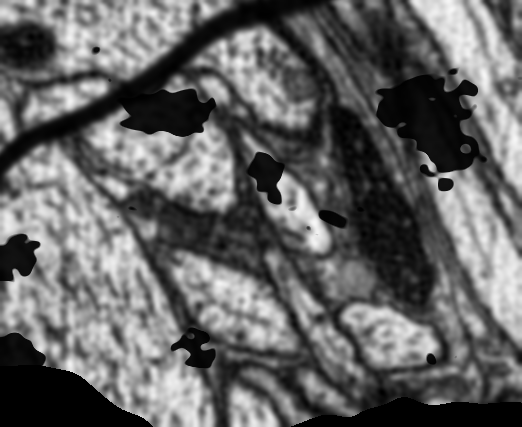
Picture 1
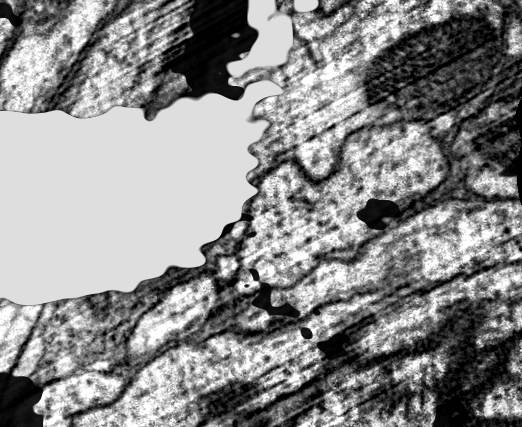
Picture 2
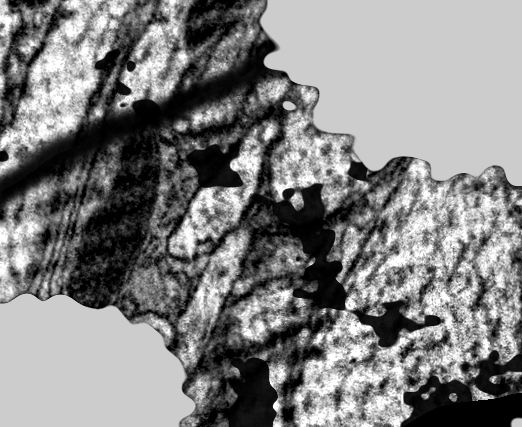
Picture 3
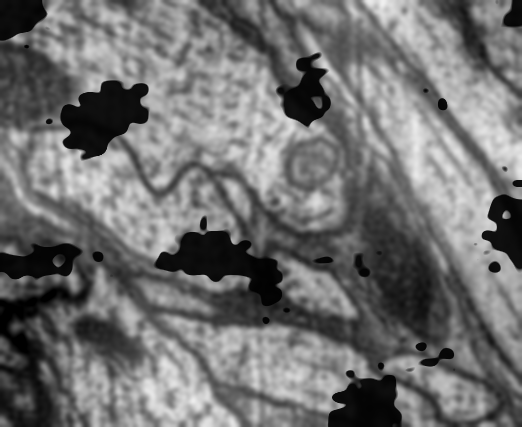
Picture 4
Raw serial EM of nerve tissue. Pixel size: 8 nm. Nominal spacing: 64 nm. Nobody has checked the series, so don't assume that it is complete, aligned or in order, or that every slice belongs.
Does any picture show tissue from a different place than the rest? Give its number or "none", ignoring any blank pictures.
none

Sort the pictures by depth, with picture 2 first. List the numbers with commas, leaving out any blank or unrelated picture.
2, 4, 1, 3

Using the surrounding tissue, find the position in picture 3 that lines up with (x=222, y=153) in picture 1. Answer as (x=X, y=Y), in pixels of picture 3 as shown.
(x=278, y=166)

